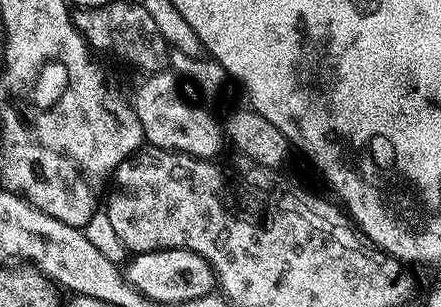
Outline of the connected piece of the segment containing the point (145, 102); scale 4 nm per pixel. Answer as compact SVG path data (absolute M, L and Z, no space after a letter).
M173 69L147 73L132 97L132 105L142 125L142 137L149 145L165 150L175 150L193 158L217 159L224 146L224 126L202 106L193 106L182 99L178 91L179 79Z

